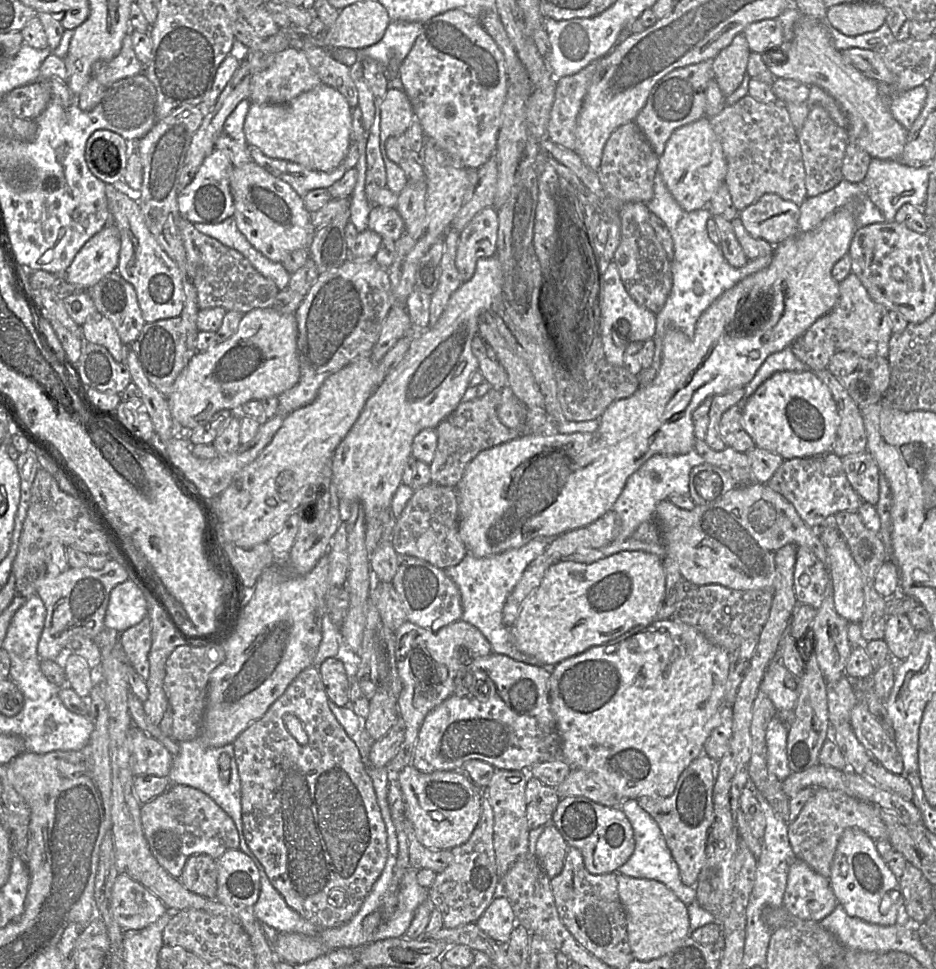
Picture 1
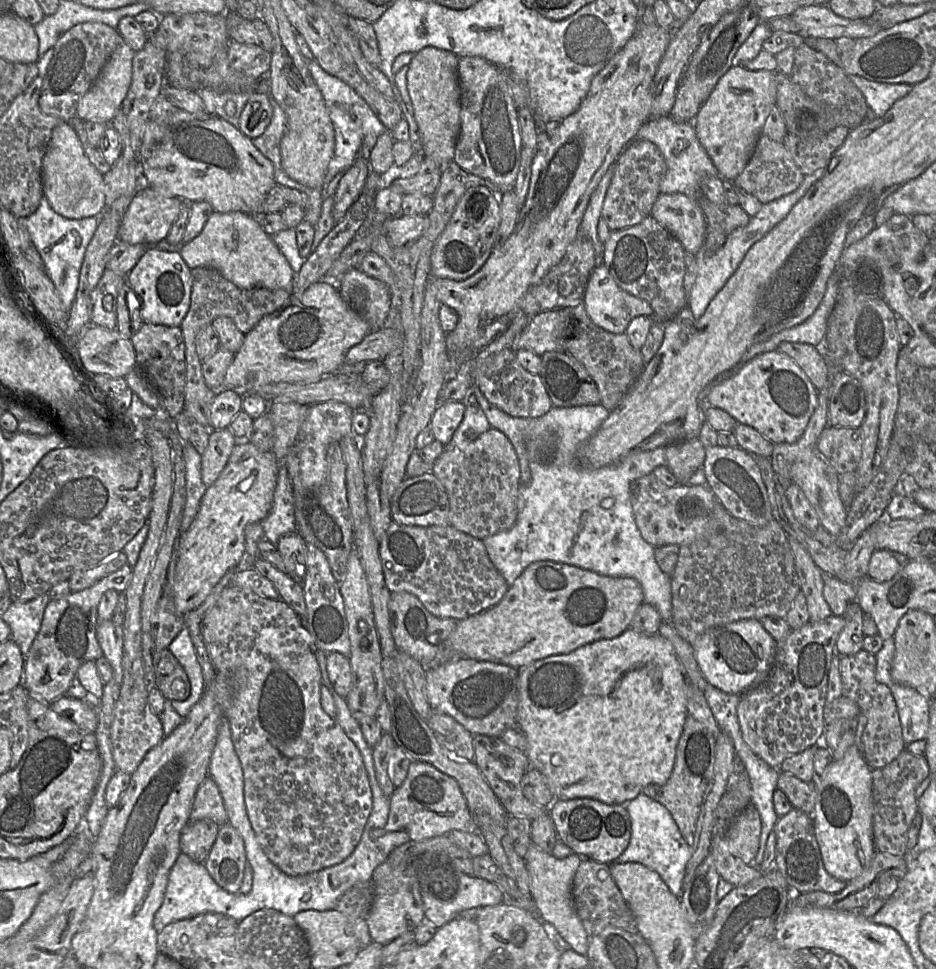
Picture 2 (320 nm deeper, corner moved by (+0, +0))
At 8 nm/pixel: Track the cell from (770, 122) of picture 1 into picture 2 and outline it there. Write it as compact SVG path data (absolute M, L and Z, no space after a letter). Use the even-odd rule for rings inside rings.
M763 133L744 170L733 180L733 185L742 188L762 204L769 203L794 192L802 183L804 175L794 162L783 142L775 142Z

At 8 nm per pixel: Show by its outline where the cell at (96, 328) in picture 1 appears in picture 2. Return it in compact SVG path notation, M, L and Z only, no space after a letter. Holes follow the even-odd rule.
M105 269L102 277L92 292L92 325L107 329L116 329L117 295L120 287L126 281L126 275L119 275Z

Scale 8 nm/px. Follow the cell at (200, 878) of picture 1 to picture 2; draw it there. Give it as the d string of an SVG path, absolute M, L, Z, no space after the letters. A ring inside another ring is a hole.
M210 819L189 822L180 837L181 853L204 863L217 838L220 826Z

